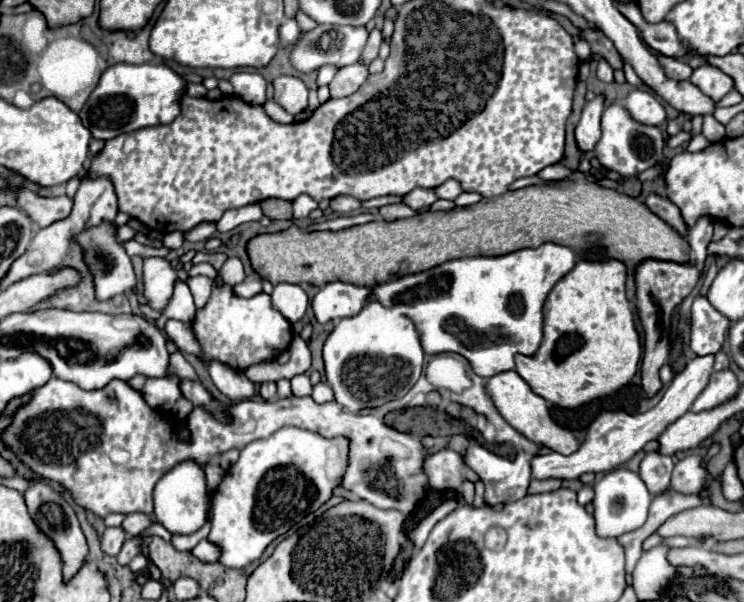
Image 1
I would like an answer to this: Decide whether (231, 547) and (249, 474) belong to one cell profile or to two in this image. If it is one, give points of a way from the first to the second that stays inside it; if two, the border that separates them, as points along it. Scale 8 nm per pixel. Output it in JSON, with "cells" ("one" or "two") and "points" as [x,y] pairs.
{"cells":"one","points":[[247,510]]}

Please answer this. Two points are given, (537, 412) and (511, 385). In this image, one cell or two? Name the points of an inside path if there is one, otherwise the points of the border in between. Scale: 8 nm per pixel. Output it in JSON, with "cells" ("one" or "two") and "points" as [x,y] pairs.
{"cells":"one","points":[[513,401]]}

